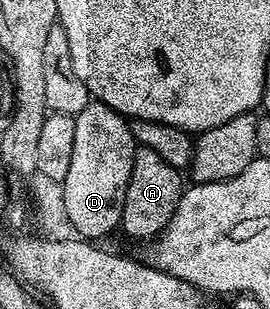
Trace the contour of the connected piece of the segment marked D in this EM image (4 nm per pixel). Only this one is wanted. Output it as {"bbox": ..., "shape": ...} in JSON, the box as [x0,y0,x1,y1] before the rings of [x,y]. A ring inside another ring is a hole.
{"bbox":[63,101,137,240],"shape":[[[88,101],[80,114],[74,115],[77,133],[73,139],[73,161],[69,163],[69,173],[63,183],[65,212],[71,226],[80,239],[101,240],[106,234],[120,229],[125,204],[125,188],[133,172],[133,156],[137,149],[135,137],[131,135],[128,119],[109,108],[104,102]]]}

